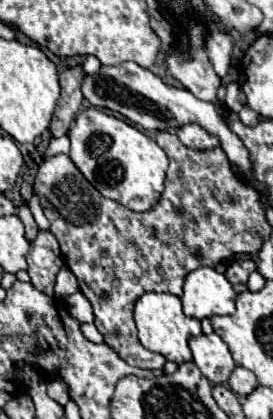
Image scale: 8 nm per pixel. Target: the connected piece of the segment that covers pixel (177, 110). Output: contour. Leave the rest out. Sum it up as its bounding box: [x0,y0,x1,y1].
[82,61,254,183]

